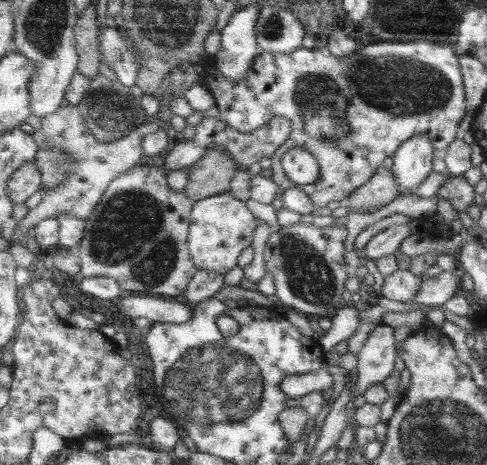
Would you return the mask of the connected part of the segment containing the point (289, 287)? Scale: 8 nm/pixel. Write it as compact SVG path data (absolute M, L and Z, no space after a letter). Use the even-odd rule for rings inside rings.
M301 222L285 227L280 226L279 230L272 231L265 245L264 260L266 263L266 272L273 276L273 278L276 280L276 296L279 298L279 304L285 304L287 307L296 309L297 311L299 311L299 313L304 313L307 315L307 317L312 317L314 319L322 316L329 316L328 318L331 319L331 316L329 315L329 310L331 310L331 308L334 308L335 311L337 311L337 309L341 308L342 306L346 306L345 302L343 301L343 292L345 292L345 280L349 278L349 274L351 274L352 270L351 267L347 265L347 262L345 261L345 251L347 250L347 248L345 248L345 240L347 240L347 228L345 227L345 225L340 227L327 226L320 228L315 227L314 225L310 224L310 222Z

